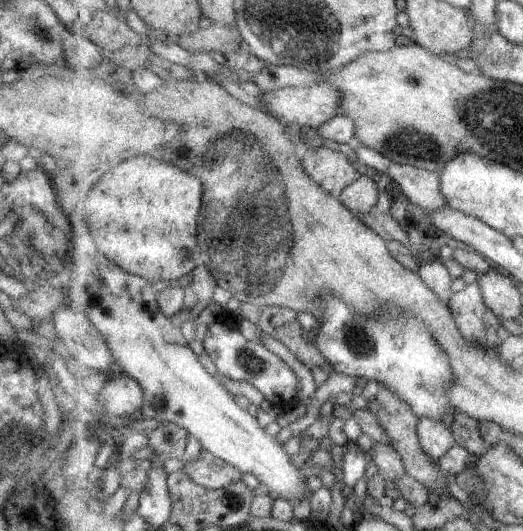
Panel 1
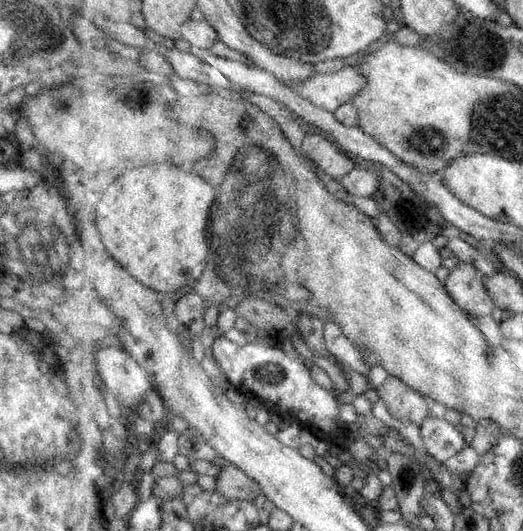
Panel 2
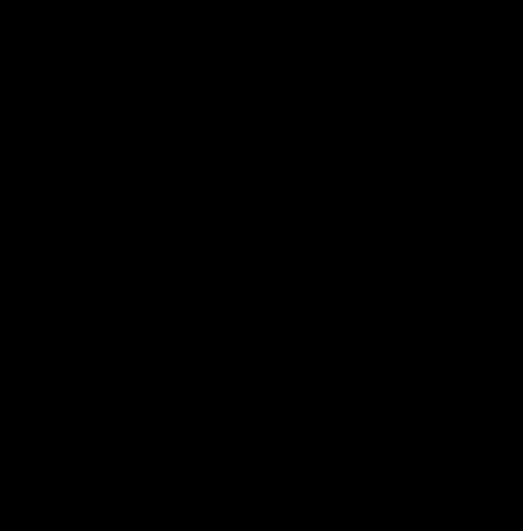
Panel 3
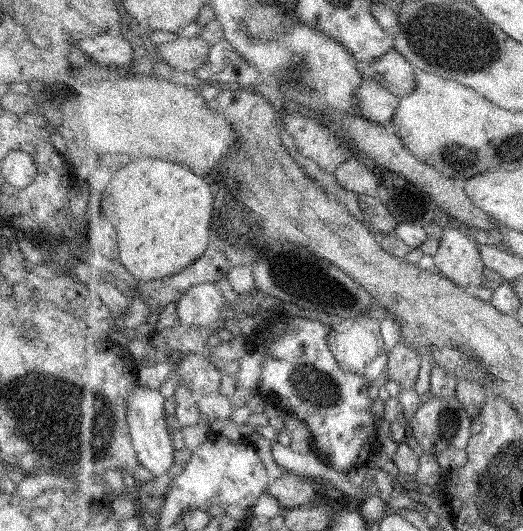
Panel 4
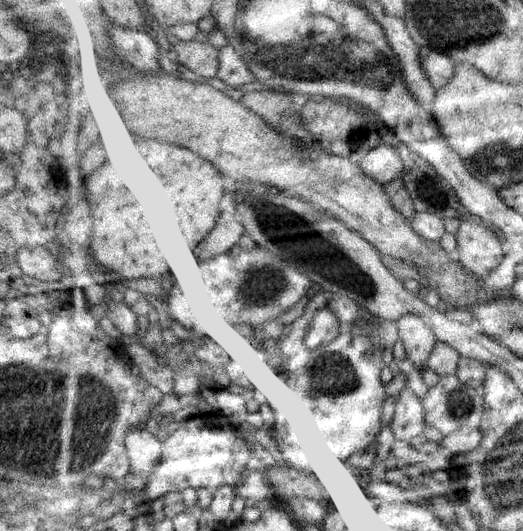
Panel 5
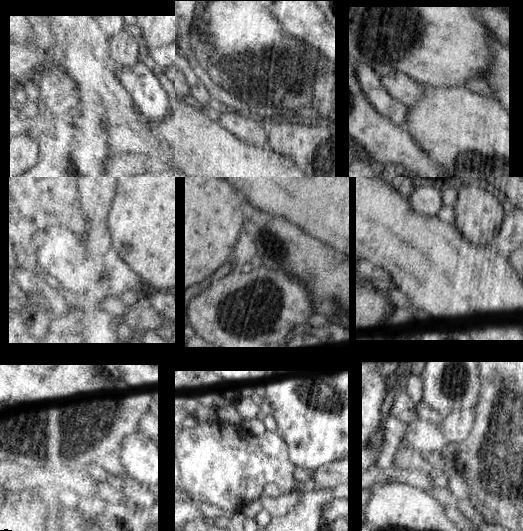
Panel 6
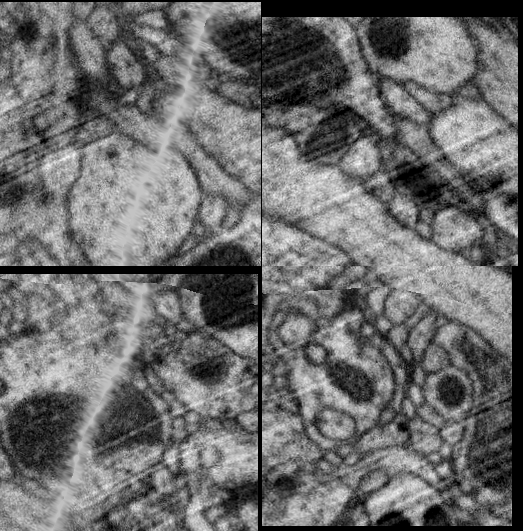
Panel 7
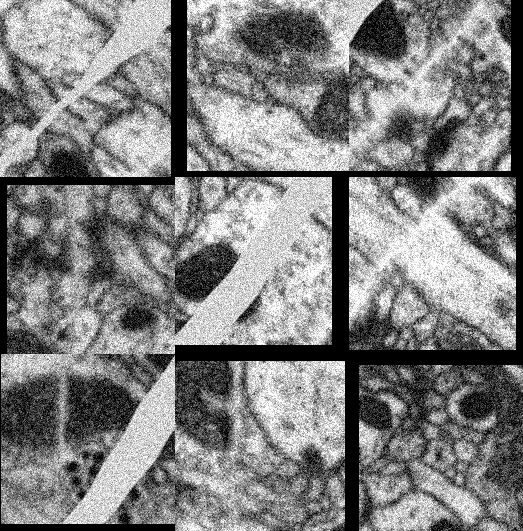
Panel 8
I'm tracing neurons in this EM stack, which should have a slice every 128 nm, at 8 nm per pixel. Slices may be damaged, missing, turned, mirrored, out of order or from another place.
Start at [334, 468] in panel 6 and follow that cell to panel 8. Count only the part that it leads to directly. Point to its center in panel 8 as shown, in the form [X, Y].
[406, 446]

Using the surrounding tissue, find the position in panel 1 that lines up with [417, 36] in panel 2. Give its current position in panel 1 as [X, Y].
[424, 44]

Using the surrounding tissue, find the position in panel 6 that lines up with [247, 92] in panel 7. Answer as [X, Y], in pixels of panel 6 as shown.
[243, 121]

